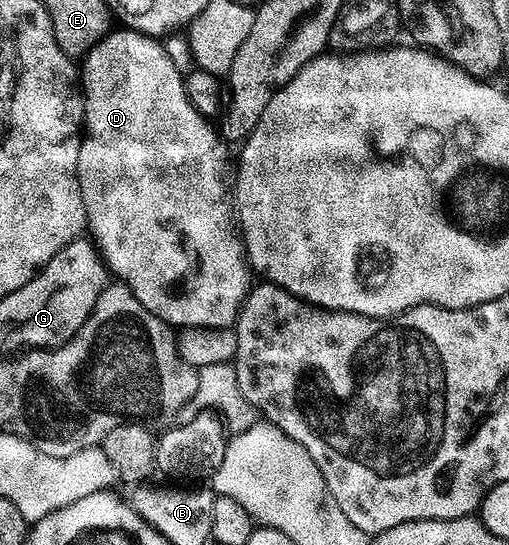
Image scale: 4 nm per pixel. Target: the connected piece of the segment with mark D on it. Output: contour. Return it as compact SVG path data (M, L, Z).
M132 30L110 31L108 36L102 36L97 41L94 48L90 48L83 57L83 63L79 68L79 83L81 91L85 98L85 123L83 125L83 135L81 137L81 149L79 150L79 166L77 167L77 177L79 178L79 186L81 187L81 197L83 198L83 206L85 207L85 223L87 225L88 235L91 237L96 249L101 254L102 261L110 273L120 283L125 284L135 294L135 298L139 298L139 302L143 302L143 306L147 306L147 310L151 310L151 314L155 314L160 320L165 321L170 326L176 326L178 329L183 328L228 328L237 319L237 315L241 313L241 303L248 296L251 287L251 269L249 267L249 257L245 253L245 241L239 231L238 221L235 219L235 204L231 199L231 164L229 168L229 148L230 145L223 139L220 131L211 125L210 117L205 116L200 110L189 101L187 90L185 89L185 76L183 72L177 69L175 61L169 57L169 52L164 48L160 39L145 36L142 32L134 32Z

